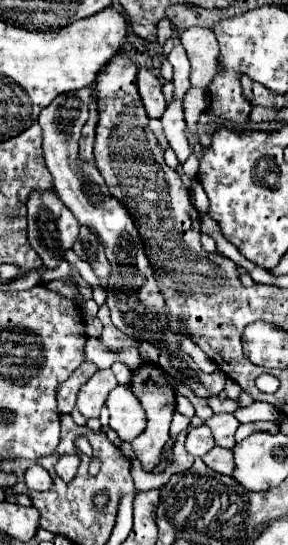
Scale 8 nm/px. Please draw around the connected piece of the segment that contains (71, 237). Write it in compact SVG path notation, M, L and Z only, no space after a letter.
M32 191L28 199L28 243L40 255L46 269L58 267L58 263L64 259L64 251L72 249L72 245L76 243L78 229L80 225L76 217L64 207L54 191Z

